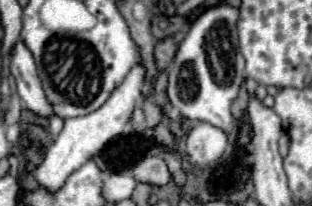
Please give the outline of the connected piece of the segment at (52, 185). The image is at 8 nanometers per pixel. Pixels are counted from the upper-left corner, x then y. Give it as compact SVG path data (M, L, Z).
M136 64L130 70L130 74L126 76L126 80L104 102L102 108L98 108L98 110L94 110L94 112L90 112L86 116L64 120L64 130L56 136L56 140L48 148L44 162L34 170L34 176L36 176L38 184L46 186L48 190L58 190L64 184L64 178L68 178L68 174L72 174L72 170L80 168L104 144L108 144L112 138L120 136L124 132L126 124L132 118L132 110L136 106L136 100L140 98L140 86L142 84L144 84L144 68L140 64Z

